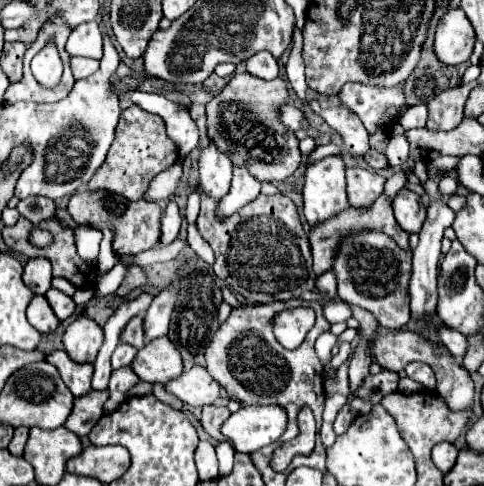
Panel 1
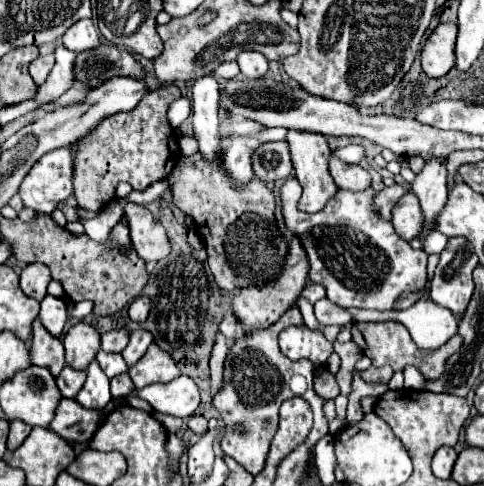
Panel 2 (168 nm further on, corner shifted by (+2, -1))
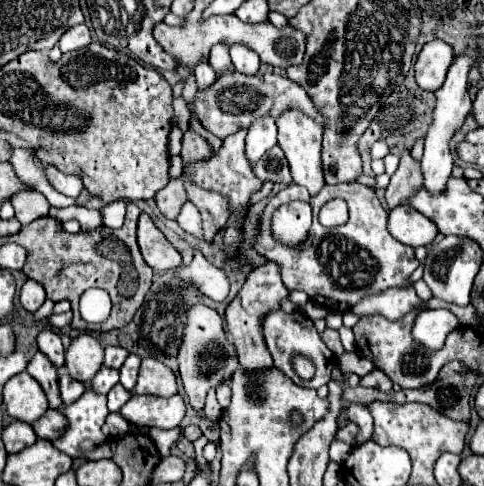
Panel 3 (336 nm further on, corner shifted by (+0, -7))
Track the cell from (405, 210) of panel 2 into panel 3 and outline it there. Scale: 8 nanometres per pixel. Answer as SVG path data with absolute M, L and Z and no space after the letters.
M402 204L390 212L388 230L398 242L410 248L428 246L438 234L436 224L408 204Z

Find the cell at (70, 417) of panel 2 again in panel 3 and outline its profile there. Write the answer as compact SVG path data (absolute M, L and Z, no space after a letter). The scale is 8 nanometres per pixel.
M50 408L40 420L34 422L32 428L38 438L56 440L58 436L62 436L62 432L66 432L66 416L62 416L62 410Z

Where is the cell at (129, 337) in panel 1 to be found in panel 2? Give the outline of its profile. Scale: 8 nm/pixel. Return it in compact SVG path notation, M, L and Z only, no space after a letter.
M110 330L102 334L102 350L104 352L122 352L128 344L128 332L126 330Z

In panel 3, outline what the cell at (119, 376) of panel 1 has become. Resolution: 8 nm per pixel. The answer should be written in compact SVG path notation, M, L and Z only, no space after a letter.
M116 384L108 392L108 410L118 412L130 400L130 396L132 396L132 392L126 392L126 388L122 388L122 384Z

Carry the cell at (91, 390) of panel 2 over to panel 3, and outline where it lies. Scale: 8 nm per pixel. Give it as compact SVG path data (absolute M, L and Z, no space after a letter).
M88 388L78 402L70 404L70 406L64 406L62 412L66 414L68 418L68 428L64 432L62 438L54 440L52 444L66 452L70 458L84 458L84 460L100 460L100 458L112 458L112 452L110 452L110 446L108 446L108 438L100 432L106 416L108 416L108 406L106 406L106 396L94 392L92 388Z

